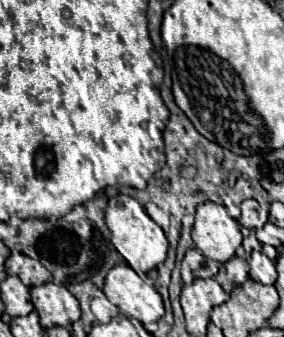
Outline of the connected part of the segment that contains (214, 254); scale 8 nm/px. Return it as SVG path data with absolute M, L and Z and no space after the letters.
M203 202L197 206L195 224L191 230L195 246L211 260L227 262L241 246L241 228L231 218L225 206L215 202Z

